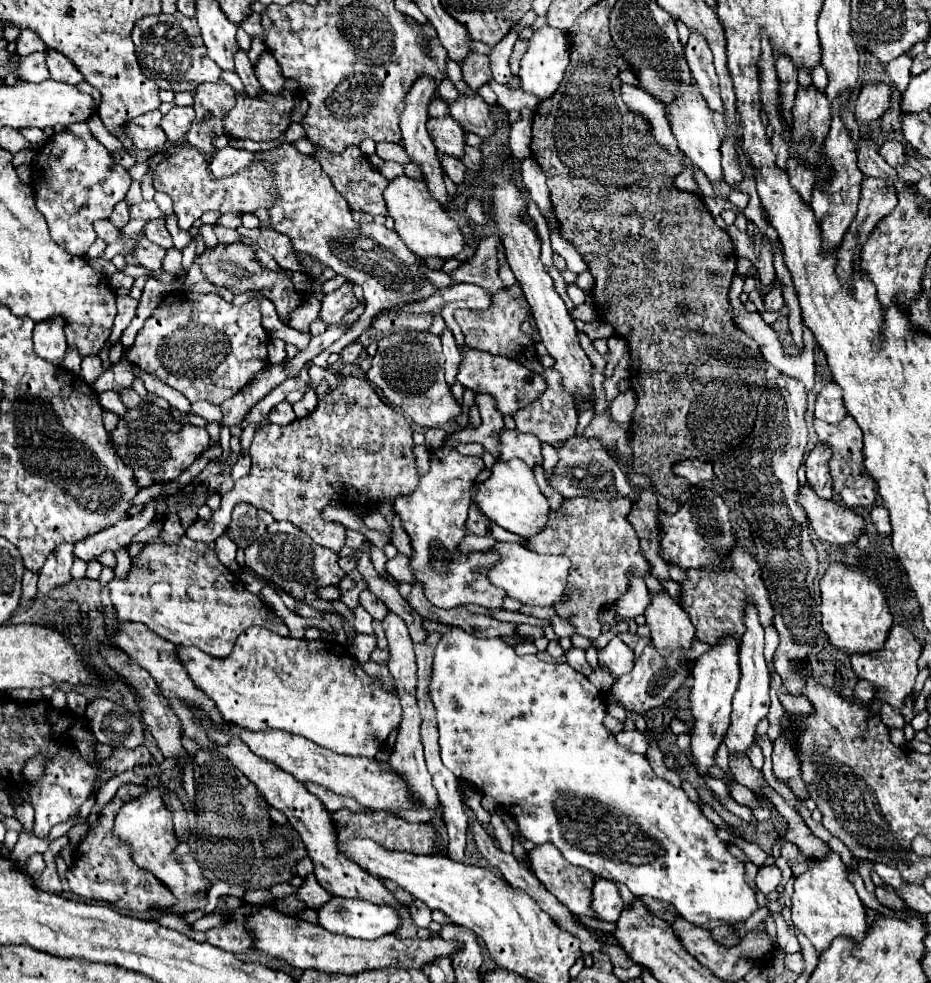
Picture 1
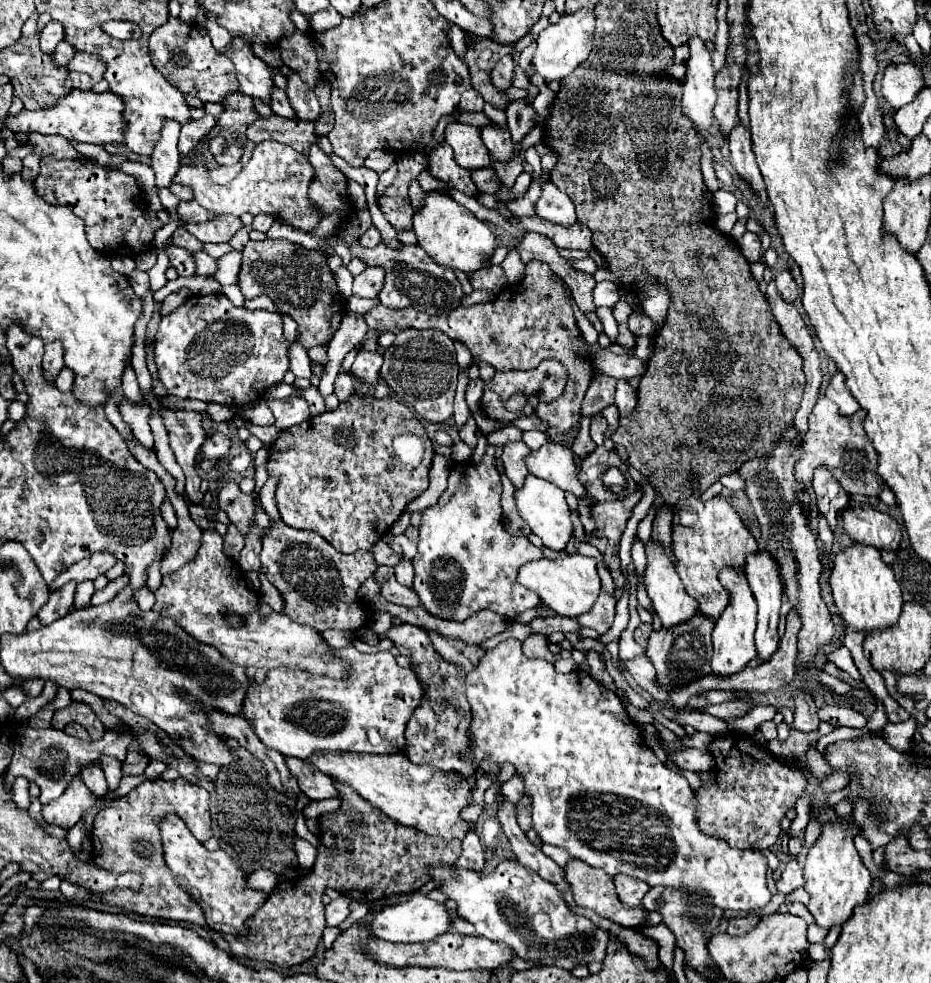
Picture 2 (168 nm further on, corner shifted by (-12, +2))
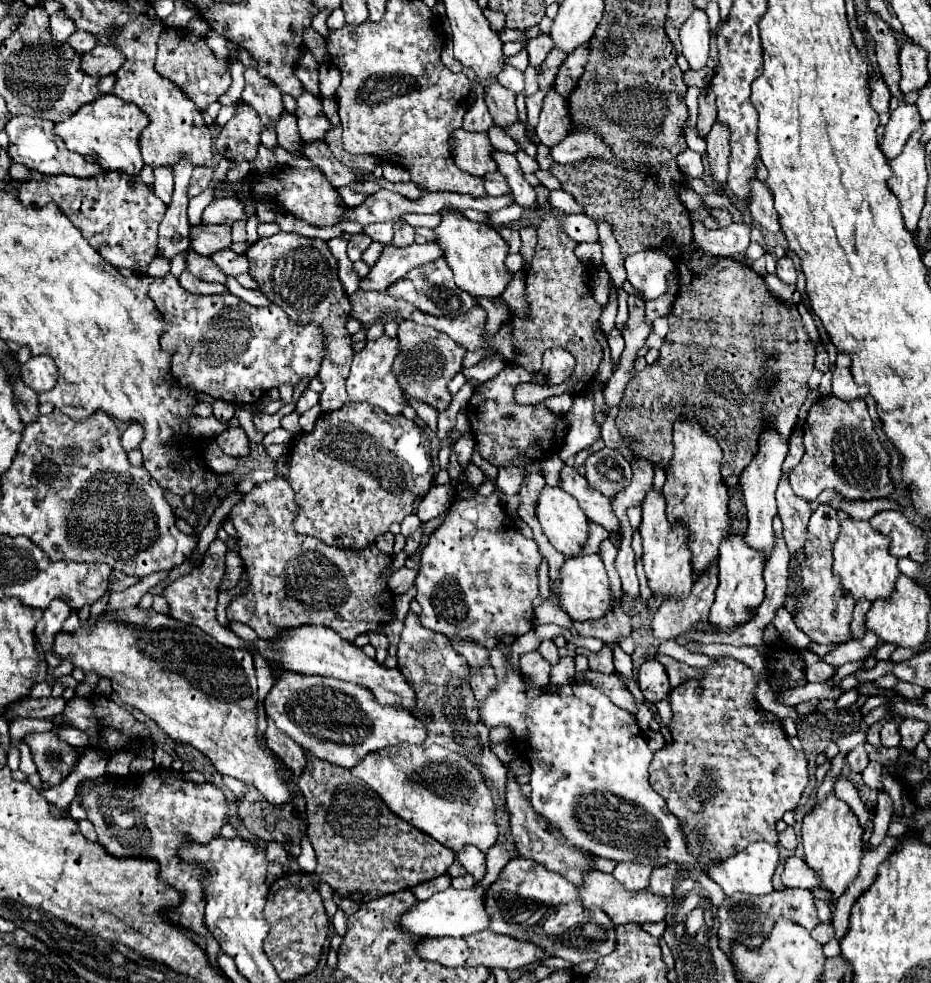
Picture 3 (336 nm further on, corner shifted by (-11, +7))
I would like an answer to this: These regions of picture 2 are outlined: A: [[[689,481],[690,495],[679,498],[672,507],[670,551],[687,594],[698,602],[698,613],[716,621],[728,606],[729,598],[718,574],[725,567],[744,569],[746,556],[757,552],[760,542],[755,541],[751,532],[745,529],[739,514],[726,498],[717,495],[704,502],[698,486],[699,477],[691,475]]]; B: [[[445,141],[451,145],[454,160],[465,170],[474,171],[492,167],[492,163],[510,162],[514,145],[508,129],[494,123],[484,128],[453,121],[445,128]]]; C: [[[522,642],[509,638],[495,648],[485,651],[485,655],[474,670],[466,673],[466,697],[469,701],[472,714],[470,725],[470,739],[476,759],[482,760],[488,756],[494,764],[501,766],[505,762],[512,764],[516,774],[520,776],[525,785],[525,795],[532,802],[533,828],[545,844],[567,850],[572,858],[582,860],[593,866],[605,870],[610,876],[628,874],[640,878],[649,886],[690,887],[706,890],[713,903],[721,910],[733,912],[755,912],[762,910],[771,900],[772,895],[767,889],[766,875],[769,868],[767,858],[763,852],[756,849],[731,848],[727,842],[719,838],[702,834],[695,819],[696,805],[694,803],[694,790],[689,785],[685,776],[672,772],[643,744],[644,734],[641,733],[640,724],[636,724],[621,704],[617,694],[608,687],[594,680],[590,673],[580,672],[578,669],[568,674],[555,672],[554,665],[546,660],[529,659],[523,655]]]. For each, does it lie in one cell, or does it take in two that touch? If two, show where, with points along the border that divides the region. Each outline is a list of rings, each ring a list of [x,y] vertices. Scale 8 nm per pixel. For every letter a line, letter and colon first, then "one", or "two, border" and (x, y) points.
A: one
B: two, border (480, 129), (482, 144), (488, 151), (488, 156), (492, 162)
C: one

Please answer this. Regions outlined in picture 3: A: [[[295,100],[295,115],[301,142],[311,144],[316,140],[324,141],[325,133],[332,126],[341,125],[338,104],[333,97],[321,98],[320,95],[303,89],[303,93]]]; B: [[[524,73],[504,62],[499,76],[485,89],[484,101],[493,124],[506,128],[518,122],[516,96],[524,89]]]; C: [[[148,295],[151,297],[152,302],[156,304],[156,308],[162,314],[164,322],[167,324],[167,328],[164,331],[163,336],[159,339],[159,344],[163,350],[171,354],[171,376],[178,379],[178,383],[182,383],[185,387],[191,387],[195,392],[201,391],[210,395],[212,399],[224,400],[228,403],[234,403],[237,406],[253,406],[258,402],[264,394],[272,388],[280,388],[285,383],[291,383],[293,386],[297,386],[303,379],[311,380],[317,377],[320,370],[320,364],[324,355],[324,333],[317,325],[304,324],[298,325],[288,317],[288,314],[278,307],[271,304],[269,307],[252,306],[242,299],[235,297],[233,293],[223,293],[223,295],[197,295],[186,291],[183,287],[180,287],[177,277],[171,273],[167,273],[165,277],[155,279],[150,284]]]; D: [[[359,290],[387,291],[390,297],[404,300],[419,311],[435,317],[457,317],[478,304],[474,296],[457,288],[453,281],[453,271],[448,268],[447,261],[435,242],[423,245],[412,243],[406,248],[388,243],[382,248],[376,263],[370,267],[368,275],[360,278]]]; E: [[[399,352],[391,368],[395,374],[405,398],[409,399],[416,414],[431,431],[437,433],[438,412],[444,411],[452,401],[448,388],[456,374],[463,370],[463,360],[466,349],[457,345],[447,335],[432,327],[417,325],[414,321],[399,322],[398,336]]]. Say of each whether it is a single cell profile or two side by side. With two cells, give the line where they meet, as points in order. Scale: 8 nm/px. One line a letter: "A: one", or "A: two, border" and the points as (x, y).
A: two, border (321, 98), (321, 109), (333, 125)
B: two, border (493, 78), (505, 87), (516, 94)
C: one
D: two, border (442, 257), (439, 256), (427, 263), (411, 268), (387, 290)
E: two, border (409, 399), (413, 398), (426, 402), (438, 411)

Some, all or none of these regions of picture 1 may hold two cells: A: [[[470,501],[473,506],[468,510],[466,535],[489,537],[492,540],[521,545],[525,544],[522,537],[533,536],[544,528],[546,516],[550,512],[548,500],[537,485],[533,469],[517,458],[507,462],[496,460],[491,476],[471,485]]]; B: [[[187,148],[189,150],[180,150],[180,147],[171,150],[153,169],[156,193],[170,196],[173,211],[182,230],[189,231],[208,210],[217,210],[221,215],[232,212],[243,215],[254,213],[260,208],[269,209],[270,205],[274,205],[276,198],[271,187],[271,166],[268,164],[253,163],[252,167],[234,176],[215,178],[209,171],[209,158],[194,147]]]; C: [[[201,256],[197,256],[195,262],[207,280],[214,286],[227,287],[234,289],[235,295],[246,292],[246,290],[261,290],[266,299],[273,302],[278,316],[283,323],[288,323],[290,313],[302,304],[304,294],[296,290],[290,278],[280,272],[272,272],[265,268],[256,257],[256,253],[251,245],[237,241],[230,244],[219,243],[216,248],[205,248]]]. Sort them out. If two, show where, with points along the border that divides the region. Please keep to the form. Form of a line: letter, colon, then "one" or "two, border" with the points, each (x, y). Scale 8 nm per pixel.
A: two, border (473, 506), (500, 527), (521, 537)
B: one
C: one

